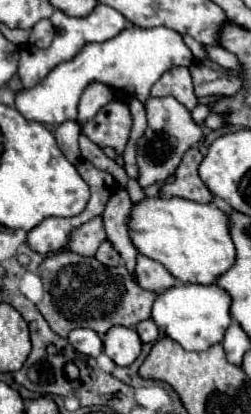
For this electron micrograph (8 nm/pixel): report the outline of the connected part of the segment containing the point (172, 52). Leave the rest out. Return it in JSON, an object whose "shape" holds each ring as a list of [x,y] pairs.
{"shape":[[[128,25],[102,45],[86,45],[72,61],[58,65],[48,73],[48,77],[32,89],[20,91],[16,95],[16,109],[30,121],[60,125],[62,121],[76,119],[76,105],[90,81],[100,81],[110,85],[112,89],[124,89],[140,103],[150,99],[150,89],[172,67],[190,67],[194,61],[192,51],[184,43],[182,35],[168,27],[142,29],[136,25]]]}

